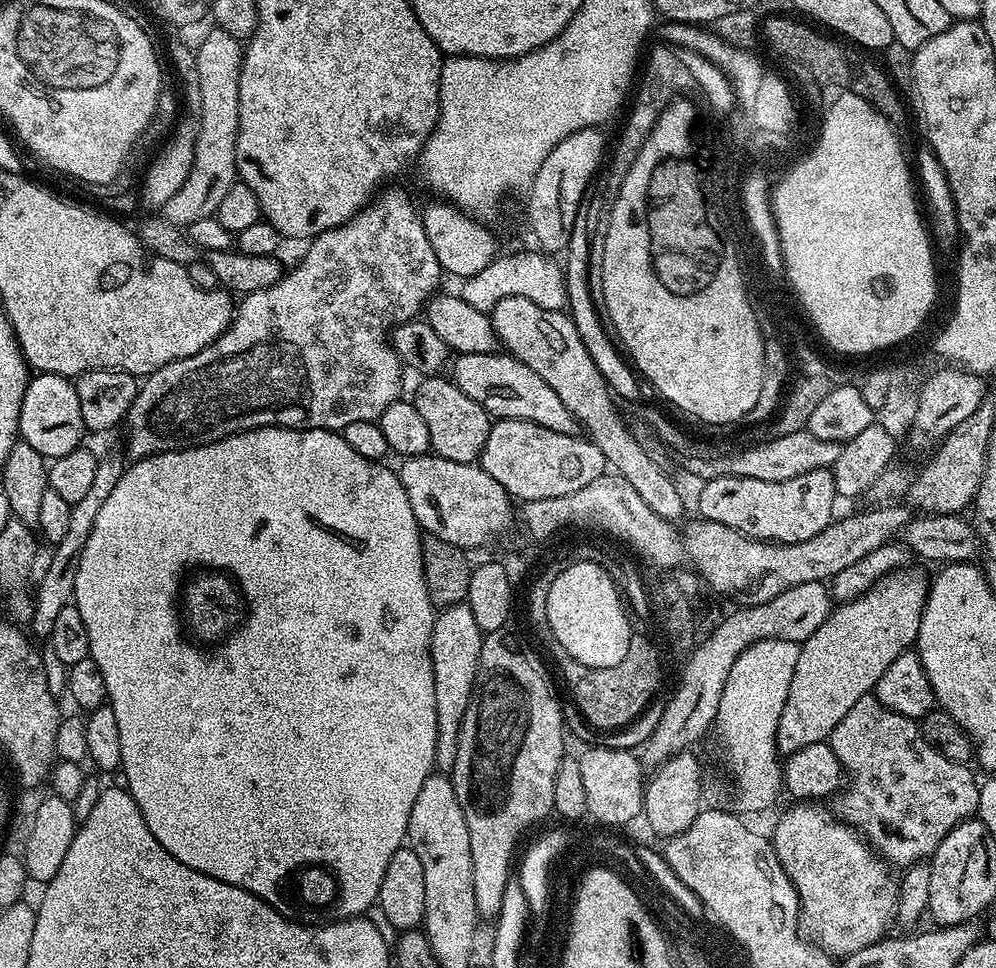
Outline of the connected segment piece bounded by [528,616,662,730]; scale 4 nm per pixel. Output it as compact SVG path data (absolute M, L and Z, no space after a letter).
M546 616L528 620L530 628L538 641L550 652L558 665L560 674L566 682L571 701L580 710L583 719L596 730L617 730L635 721L655 699L654 694L660 686L662 664L651 637L630 640L626 655L617 666L590 668L583 666L562 648L550 630Z

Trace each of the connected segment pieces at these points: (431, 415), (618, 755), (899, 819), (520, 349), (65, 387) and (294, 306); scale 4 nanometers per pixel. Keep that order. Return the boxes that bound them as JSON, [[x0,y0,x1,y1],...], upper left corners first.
[[414,375,493,463],[578,746,646,824],[826,694,980,870],[490,298,684,522],[19,372,86,458],[126,188,442,461]]

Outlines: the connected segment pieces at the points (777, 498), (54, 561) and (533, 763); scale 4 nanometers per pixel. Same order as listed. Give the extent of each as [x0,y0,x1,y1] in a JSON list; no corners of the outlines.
[[699,468,838,544],[32,455,126,638],[450,630,566,918]]

